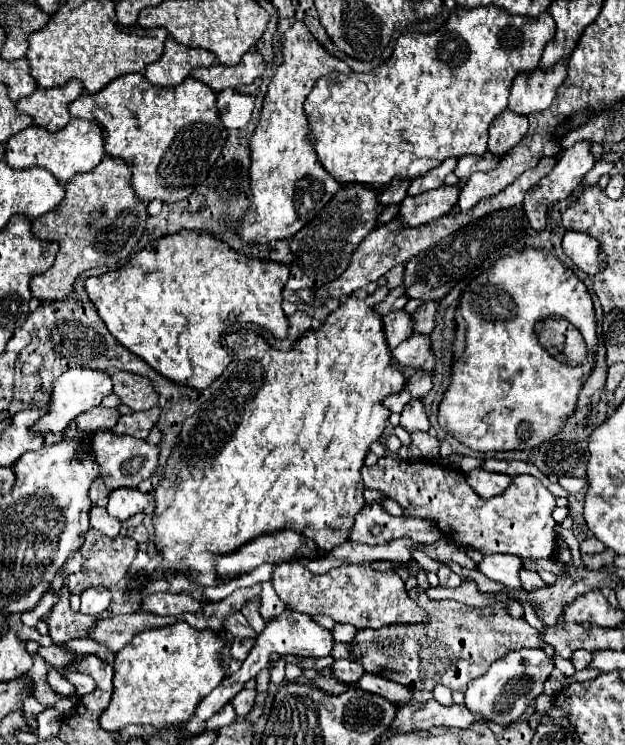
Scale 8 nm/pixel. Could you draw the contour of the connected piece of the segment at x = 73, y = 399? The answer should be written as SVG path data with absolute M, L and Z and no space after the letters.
M69 369L65 371L55 383L53 383L53 395L51 395L51 405L49 413L41 417L35 425L35 431L63 431L79 413L101 405L101 401L113 393L113 381L107 371L99 369Z

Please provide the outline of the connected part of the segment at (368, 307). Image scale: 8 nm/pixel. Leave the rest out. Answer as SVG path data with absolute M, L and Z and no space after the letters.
M379 287L375 293L371 293L363 299L361 297L345 297L341 301L339 309L333 311L331 315L327 315L325 323L319 329L305 331L293 343L293 347L287 351L275 349L265 337L261 337L249 329L241 329L233 333L233 335L238 335L238 341L237 337L231 337L231 333L225 335L227 347L235 353L233 369L229 369L227 379L223 381L221 389L217 389L215 395L209 397L209 401L205 401L199 407L199 411L193 413L183 423L181 443L175 449L175 453L169 457L167 465L161 469L161 483L155 489L157 509L153 513L153 525L155 525L157 549L161 549L165 553L163 569L165 571L183 571L183 573L187 571L191 575L191 581L199 585L199 589L193 593L195 599L199 599L199 601L203 599L203 587L223 583L217 579L217 571L214 562L211 561L213 556L229 553L231 549L239 549L239 545L245 545L247 541L255 539L259 533L273 533L275 529L295 529L295 531L303 533L305 537L311 537L319 545L319 549L323 549L325 553L329 553L333 547L347 541L347 525L351 525L351 521L353 521L353 485L361 485L361 467L363 467L365 457L369 453L369 445L373 441L379 441L379 437L383 435L385 423L391 415L391 411L387 407L383 407L383 399L403 391L403 387L407 385L403 371L397 367L397 363L391 357L391 349L385 339L383 319L375 311L375 307L387 297L389 291L391 291L389 287Z

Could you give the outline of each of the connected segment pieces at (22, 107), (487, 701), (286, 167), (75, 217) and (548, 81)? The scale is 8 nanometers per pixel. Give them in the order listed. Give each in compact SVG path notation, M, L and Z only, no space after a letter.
M69 81L63 87L55 89L37 89L29 97L23 97L17 103L17 111L23 115L33 117L33 125L43 127L47 131L59 131L69 121L69 103L75 101L83 93L81 81Z
M541 647L507 653L507 657L495 661L495 665L491 665L483 677L471 681L465 691L465 705L469 711L481 713L483 721L495 721L503 727L515 723L527 711L529 699L543 693L543 683L551 675L553 667L553 659L545 655Z
M297 21L289 31L283 33L281 55L283 55L283 63L277 67L277 71L269 83L269 91L263 99L261 119L259 119L259 125L251 137L251 143L249 143L249 149L251 149L249 177L251 177L251 189L253 189L253 205L251 205L251 213L247 213L247 217L243 217L243 225L239 225L235 231L247 243L251 243L251 241L271 243L271 241L279 241L279 239L291 239L303 225L307 225L307 221L311 221L311 217L315 217L315 213L319 213L319 209L323 209L323 205L331 199L331 195L341 187L323 169L323 165L319 165L319 159L315 157L315 149L309 139L311 129L307 125L303 101L307 99L307 95L311 93L311 89L319 77L323 77L331 71L349 73L351 67L343 59L331 55L311 35L309 27L303 21Z
M105 157L93 171L75 175L65 187L65 199L53 211L49 211L47 215L33 221L31 231L37 239L59 243L55 265L31 281L33 297L39 301L61 301L71 293L77 275L83 273L85 269L117 267L123 259L127 259L133 253L133 247L137 245L139 237L145 231L145 223L147 223L147 205L143 201L135 199L135 195L131 193L131 171L127 169L127 165L123 161Z
M563 57L549 69L537 67L529 73L519 73L511 87L511 111L529 115L547 109L555 97L559 83L563 83L563 79L567 77L567 63L569 59Z

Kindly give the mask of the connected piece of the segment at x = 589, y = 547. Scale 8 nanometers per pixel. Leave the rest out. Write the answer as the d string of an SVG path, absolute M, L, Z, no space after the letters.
M589 537L589 539L585 539L585 541L581 543L581 553L593 555L593 553L601 553L601 551L605 551L605 545L599 543L595 537Z

